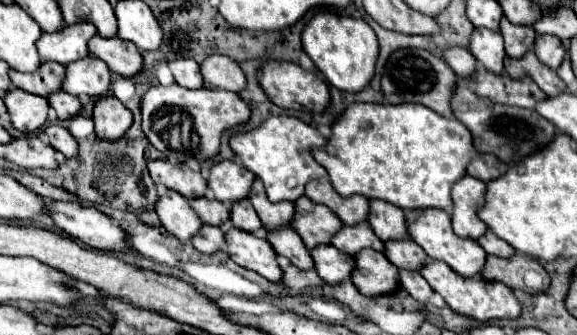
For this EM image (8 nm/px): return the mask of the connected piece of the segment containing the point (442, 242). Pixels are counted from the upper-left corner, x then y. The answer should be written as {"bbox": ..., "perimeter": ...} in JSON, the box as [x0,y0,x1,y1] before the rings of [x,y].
{"bbox":[407,208,487,278],"perimeter":[[[431,208],[431,210],[411,210],[411,212],[407,212],[407,230],[409,230],[411,240],[415,240],[427,252],[429,258],[449,264],[463,278],[473,278],[473,276],[481,274],[481,270],[485,268],[487,252],[479,246],[477,240],[463,240],[453,232],[449,212],[435,210],[435,208]]]}

